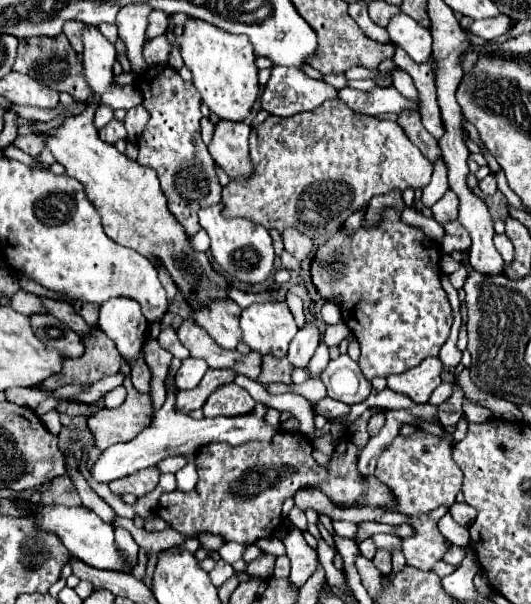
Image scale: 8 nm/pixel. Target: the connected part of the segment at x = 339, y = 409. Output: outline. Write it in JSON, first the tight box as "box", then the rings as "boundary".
{"box":[312,397,350,419],"boundary":[[[330,397],[320,399],[316,405],[312,405],[312,409],[314,409],[314,415],[324,415],[328,419],[332,419],[332,417],[344,417],[350,411],[348,405],[336,401],[336,399],[330,399]]]}

